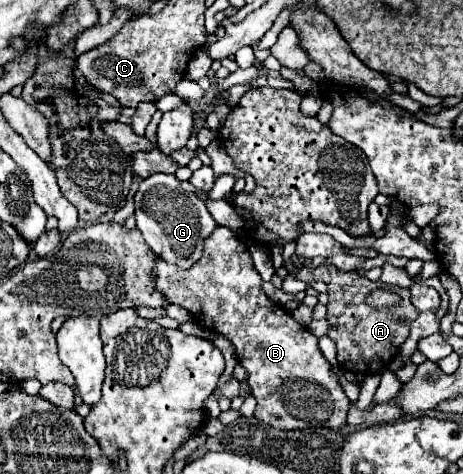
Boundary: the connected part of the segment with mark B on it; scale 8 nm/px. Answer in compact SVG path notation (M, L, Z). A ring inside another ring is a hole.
M216 227L214 233L206 239L202 259L196 261L190 269L178 269L160 257L154 259L154 287L164 293L168 303L176 303L190 311L204 327L214 329L216 333L230 339L236 347L240 365L246 369L250 393L258 401L254 417L262 419L266 425L276 429L306 429L306 427L330 427L342 429L346 425L346 413L350 401L342 391L336 375L330 369L330 363L318 349L318 339L302 325L298 325L292 315L278 303L270 301L262 291L262 279L252 265L248 249L238 241L238 237L228 227Z

